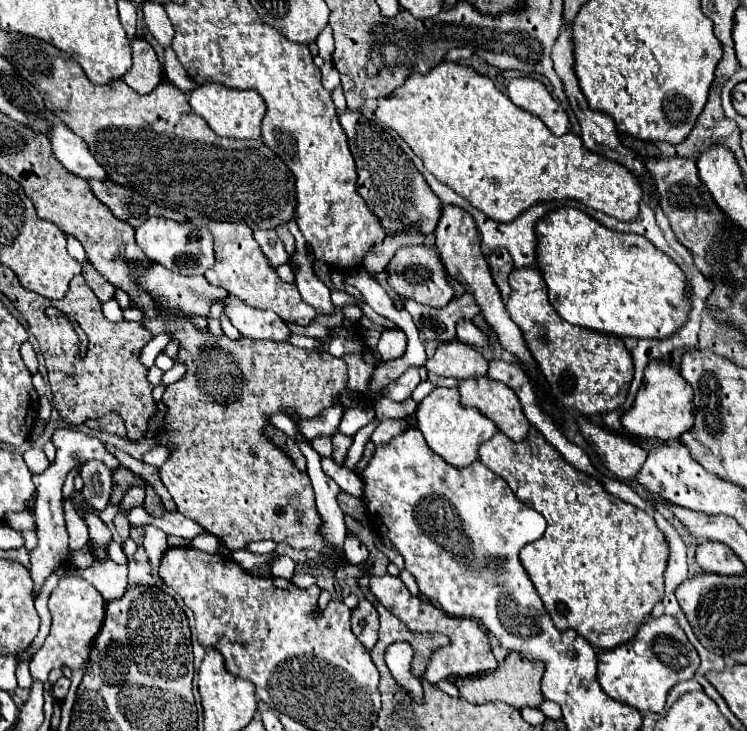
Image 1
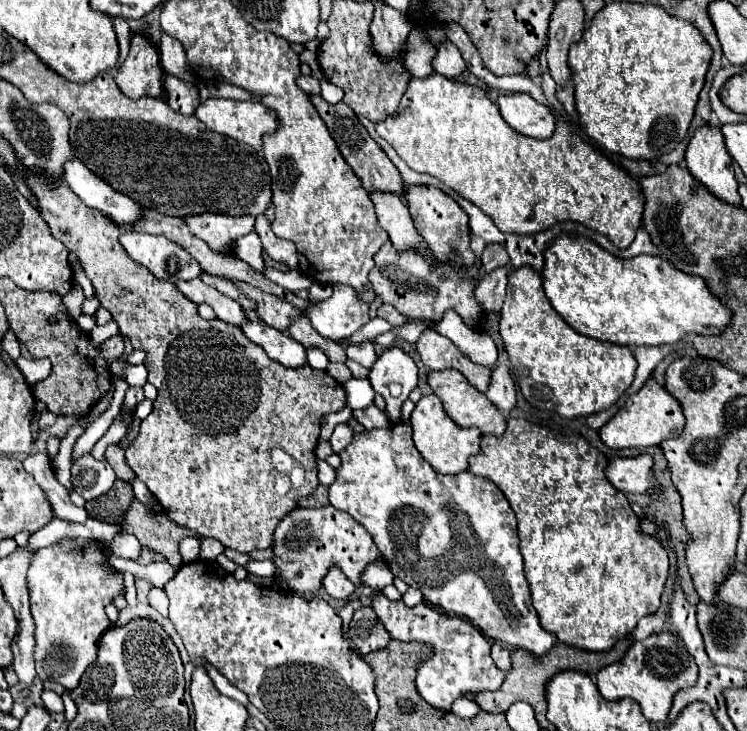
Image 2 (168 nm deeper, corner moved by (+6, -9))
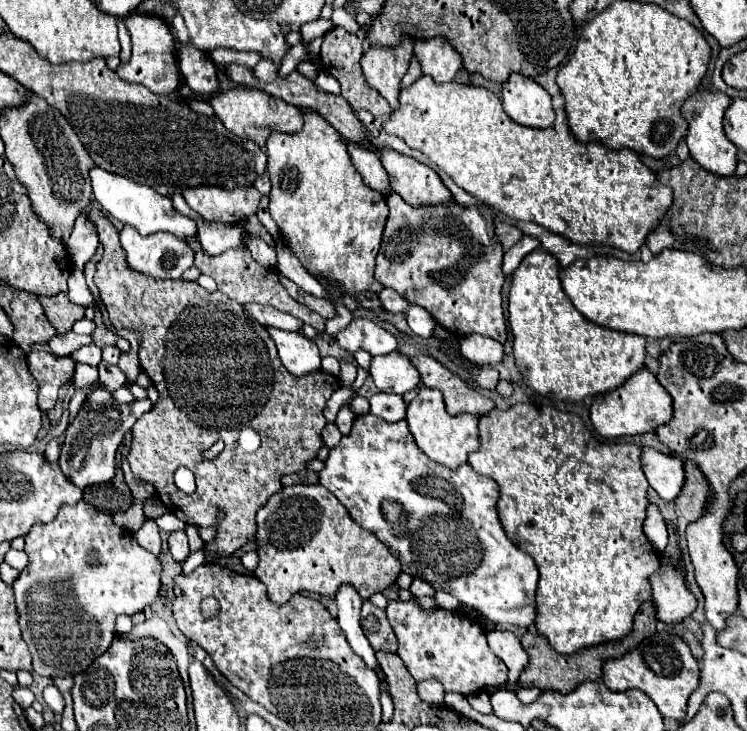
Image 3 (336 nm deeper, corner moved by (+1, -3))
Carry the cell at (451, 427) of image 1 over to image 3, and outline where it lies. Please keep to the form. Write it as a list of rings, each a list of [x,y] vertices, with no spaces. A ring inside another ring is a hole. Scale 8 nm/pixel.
[[[420,388],[418,396],[410,402],[410,406],[406,410],[406,422],[410,426],[410,432],[412,432],[418,448],[422,448],[428,454],[428,458],[432,458],[448,468],[458,468],[460,464],[464,464],[468,454],[480,446],[478,418],[472,414],[450,416],[444,408],[442,394],[438,390]]]

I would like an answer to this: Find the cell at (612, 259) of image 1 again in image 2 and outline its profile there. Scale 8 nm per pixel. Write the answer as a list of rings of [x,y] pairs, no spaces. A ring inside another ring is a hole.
[[[563,232],[545,248],[545,266],[541,272],[543,290],[557,314],[579,334],[607,340],[623,346],[661,346],[675,344],[691,334],[719,334],[731,320],[731,312],[707,290],[699,276],[689,276],[671,266],[661,256],[641,254],[635,258],[617,258],[593,240],[581,234]]]

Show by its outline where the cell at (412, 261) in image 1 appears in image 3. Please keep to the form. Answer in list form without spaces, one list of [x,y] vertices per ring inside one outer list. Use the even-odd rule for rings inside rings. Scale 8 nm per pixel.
[[[396,192],[386,196],[390,214],[386,220],[382,248],[376,258],[376,280],[382,286],[396,290],[408,304],[426,308],[432,318],[448,332],[456,336],[468,334],[482,334],[500,344],[506,342],[506,320],[502,310],[502,286],[504,286],[504,272],[502,272],[502,256],[504,248],[494,232],[494,214],[482,206],[462,206],[456,200],[450,206],[410,206],[404,202]]]

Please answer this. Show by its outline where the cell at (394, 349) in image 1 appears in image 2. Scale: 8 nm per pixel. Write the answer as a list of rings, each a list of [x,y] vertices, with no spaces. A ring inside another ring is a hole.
[[[399,346],[385,348],[369,374],[371,386],[387,402],[385,414],[391,424],[397,424],[401,418],[401,406],[407,400],[409,392],[417,386],[417,366],[413,358]]]

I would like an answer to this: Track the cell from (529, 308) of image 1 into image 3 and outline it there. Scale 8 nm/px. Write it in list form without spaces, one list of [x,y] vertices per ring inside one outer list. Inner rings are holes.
[[[544,248],[532,250],[512,274],[512,288],[508,300],[508,322],[514,336],[514,358],[520,374],[524,376],[526,384],[550,398],[556,400],[584,400],[588,396],[604,394],[620,384],[632,374],[636,374],[644,366],[646,354],[646,338],[628,332],[616,332],[604,326],[598,326],[584,318],[566,292],[562,290],[560,282],[560,264],[558,260]]]

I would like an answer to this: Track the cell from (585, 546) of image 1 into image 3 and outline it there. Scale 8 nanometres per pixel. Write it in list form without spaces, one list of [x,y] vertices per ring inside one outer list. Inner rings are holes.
[[[516,404],[508,410],[492,410],[488,412],[488,416],[480,416],[478,418],[478,432],[480,432],[480,448],[472,454],[468,454],[468,464],[484,476],[490,476],[492,480],[498,482],[500,488],[500,496],[496,502],[496,510],[498,510],[498,518],[500,524],[504,526],[506,536],[526,554],[530,554],[540,570],[540,580],[538,580],[538,590],[536,590],[536,630],[540,634],[544,634],[552,648],[556,648],[556,652],[560,654],[572,654],[580,648],[588,648],[588,646],[596,646],[608,640],[618,640],[624,638],[630,630],[632,630],[632,620],[634,614],[638,612],[638,608],[642,606],[644,600],[650,598],[652,588],[648,584],[648,576],[658,568],[658,554],[652,548],[652,544],[648,542],[648,538],[642,532],[642,522],[646,518],[646,508],[648,508],[648,480],[642,472],[642,444],[632,444],[632,442],[616,442],[616,444],[604,444],[598,442],[588,428],[584,426],[584,422],[580,420],[580,416],[576,414],[568,414],[568,412],[560,412],[556,408],[534,408],[532,404]]]

